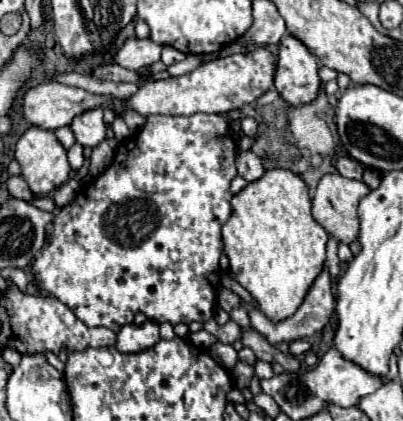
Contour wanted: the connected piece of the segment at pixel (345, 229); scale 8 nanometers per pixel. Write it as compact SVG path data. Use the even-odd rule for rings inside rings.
M325 174L315 188L311 214L315 222L323 226L331 236L341 240L343 244L351 244L357 240L357 206L365 194L369 194L369 186L365 186L365 182L351 180L341 174Z

